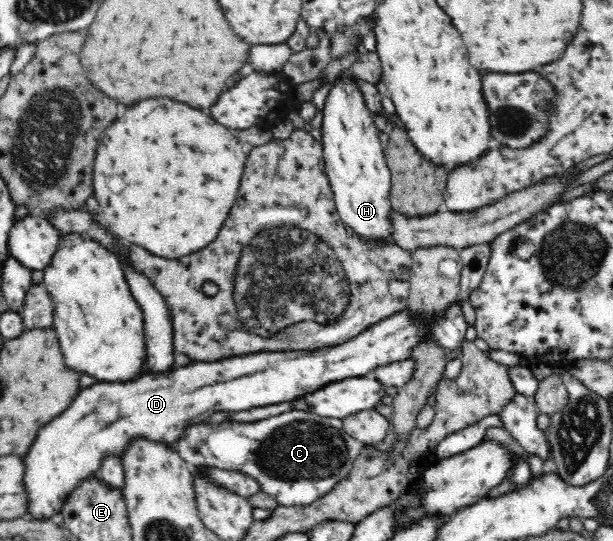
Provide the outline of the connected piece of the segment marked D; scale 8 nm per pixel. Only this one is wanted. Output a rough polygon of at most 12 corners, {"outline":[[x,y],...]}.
{"outline":[[461,302],[341,345],[192,362],[83,389],[25,454],[28,518],[129,439],[462,345]]}

